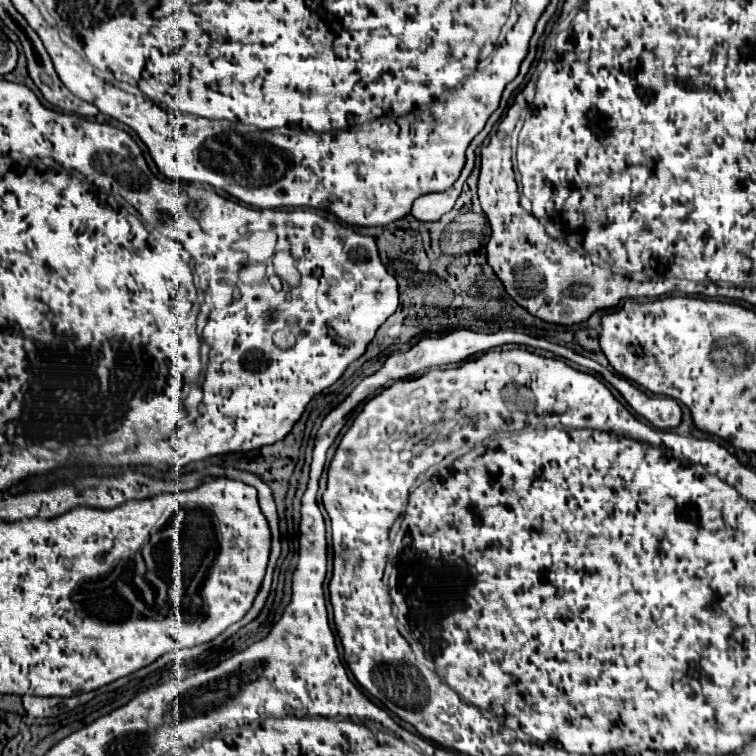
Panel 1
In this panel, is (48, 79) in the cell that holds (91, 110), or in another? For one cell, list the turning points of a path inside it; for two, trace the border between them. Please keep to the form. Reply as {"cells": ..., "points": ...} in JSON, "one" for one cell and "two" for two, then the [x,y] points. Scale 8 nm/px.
{"cells":"one","points":[[73,108]]}

